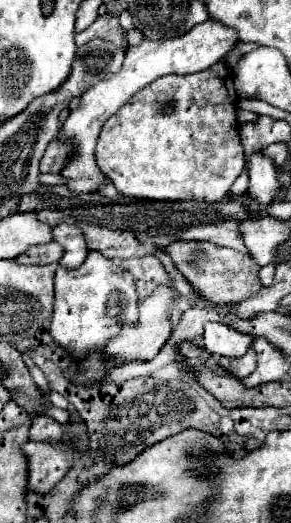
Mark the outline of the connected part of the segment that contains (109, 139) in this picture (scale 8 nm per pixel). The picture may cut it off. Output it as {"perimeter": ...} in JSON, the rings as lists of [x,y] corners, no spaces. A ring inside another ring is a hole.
{"perimeter":[[[223,62],[189,76],[163,76],[159,82],[153,82],[133,94],[123,108],[105,122],[95,148],[97,166],[123,196],[165,202],[221,202],[241,174],[241,168],[245,168],[245,152],[239,138],[235,102],[237,92],[233,88],[231,70]]]}

